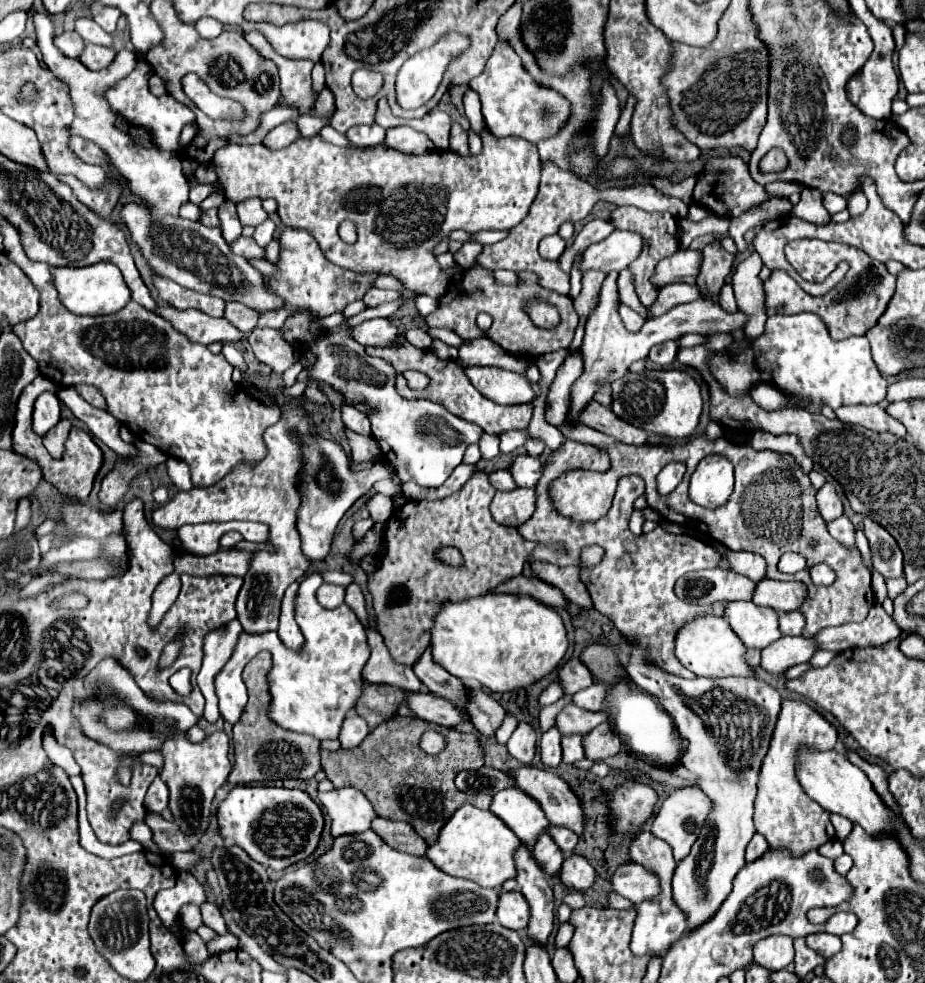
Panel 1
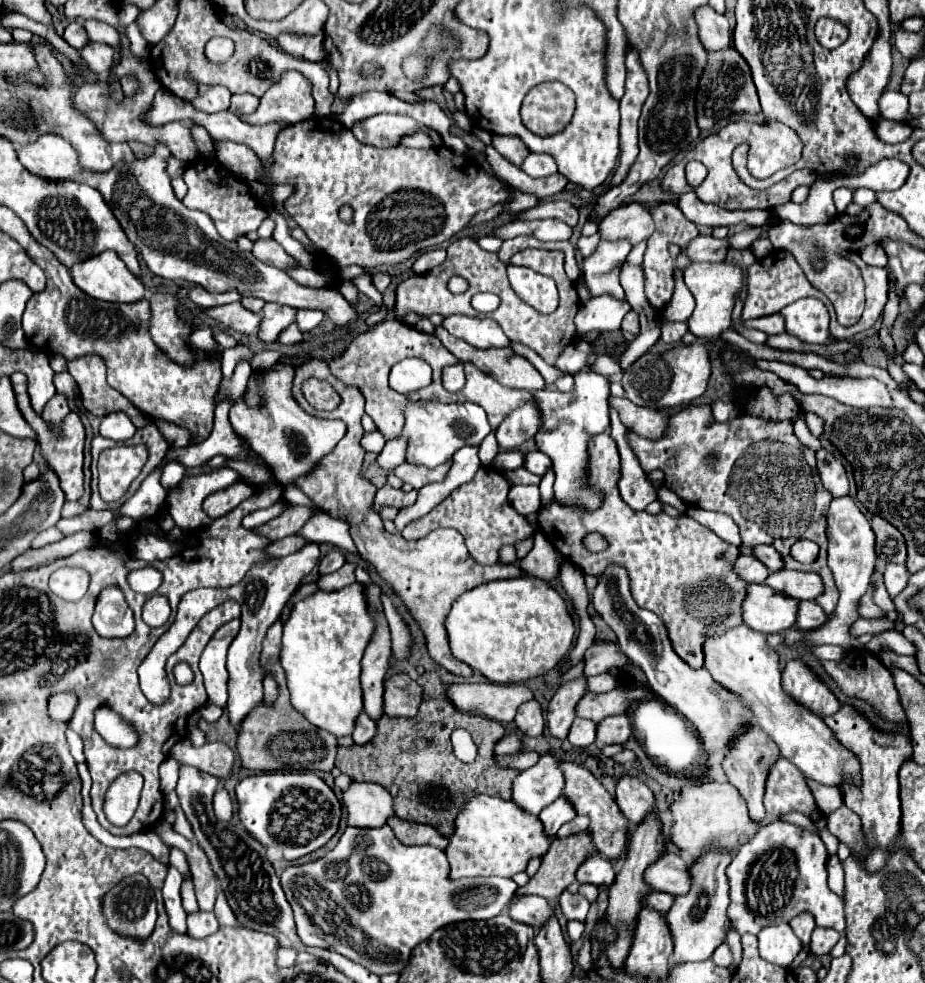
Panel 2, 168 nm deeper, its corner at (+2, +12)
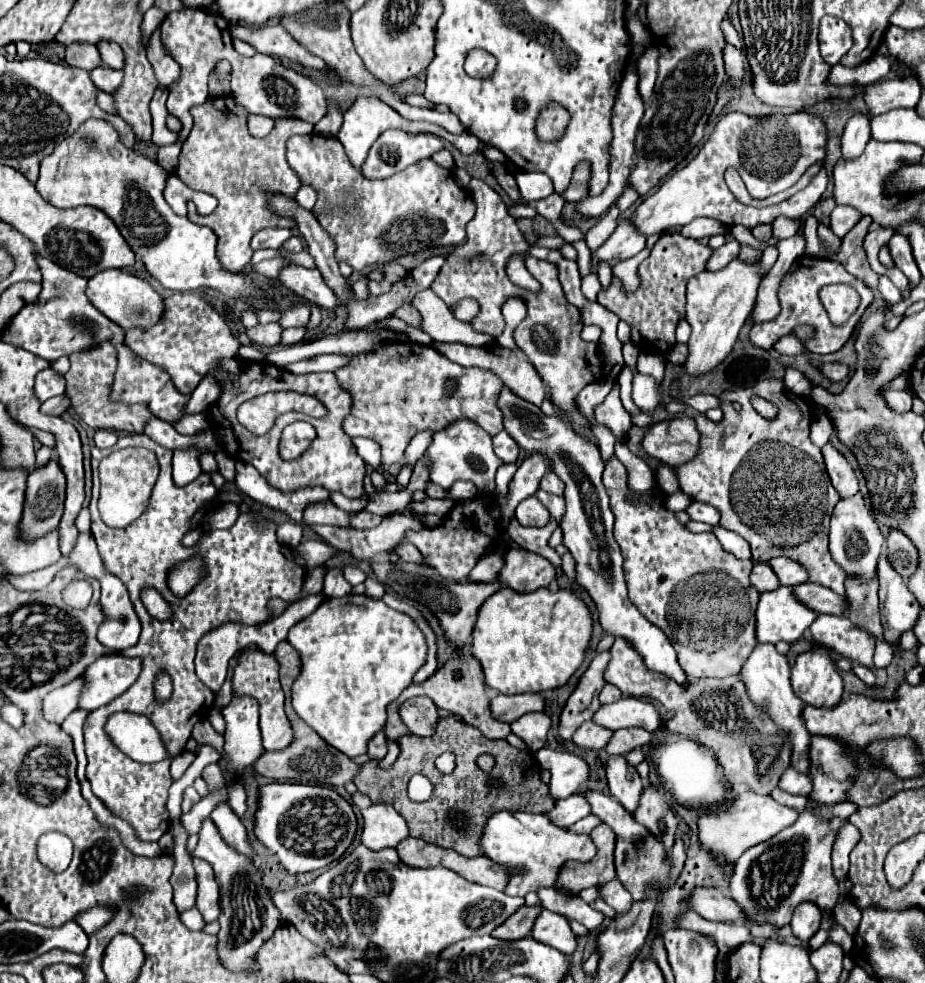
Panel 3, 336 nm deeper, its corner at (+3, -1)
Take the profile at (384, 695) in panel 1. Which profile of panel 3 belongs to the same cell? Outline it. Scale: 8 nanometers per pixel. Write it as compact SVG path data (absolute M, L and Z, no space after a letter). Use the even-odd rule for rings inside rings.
M412 697L406 703L400 705L400 717L404 725L410 729L410 733L418 737L430 737L436 731L436 719L438 709L428 697Z

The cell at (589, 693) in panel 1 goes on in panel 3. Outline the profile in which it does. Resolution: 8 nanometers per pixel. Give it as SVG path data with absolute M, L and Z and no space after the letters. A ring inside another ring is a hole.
M604 685L602 693L600 693L600 703L614 703L622 697L622 691L614 685Z

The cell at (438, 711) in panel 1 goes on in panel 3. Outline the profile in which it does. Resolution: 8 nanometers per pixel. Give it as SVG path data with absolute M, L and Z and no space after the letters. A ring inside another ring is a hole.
M498 695L492 699L490 703L490 711L492 717L498 721L506 721L512 723L518 717L522 717L524 713L530 711L542 711L544 709L544 697L542 695Z

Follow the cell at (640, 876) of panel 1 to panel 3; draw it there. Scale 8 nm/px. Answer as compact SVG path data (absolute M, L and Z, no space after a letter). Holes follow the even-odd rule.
M694 887L692 895L684 899L688 903L688 909L696 911L708 921L730 921L744 925L744 915L740 915L740 907L732 903L728 895L720 895L716 887Z

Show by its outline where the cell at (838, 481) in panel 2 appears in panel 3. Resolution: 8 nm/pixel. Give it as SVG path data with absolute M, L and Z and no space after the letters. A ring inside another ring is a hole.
M824 445L822 455L824 455L828 477L830 477L832 485L834 485L834 489L838 491L838 495L842 499L856 495L858 493L858 479L856 479L854 471L852 471L850 463L832 445Z

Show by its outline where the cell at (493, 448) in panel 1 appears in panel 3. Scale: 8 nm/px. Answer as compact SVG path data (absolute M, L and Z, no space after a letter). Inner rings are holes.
M456 481L448 491L448 501L462 501L462 499L474 499L478 495L478 489L472 485L472 481Z

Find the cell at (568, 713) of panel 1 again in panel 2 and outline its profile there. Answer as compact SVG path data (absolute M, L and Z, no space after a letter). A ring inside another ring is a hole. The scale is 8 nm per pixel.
M615 688L605 694L585 694L585 698L577 704L577 716L589 718L593 722L601 722L607 716L617 716L627 712L635 702L645 700L649 696L647 688L633 688L633 690L621 690Z

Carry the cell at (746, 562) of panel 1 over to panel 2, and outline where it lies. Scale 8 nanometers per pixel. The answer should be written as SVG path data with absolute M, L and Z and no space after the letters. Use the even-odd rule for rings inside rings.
M755 546L753 554L771 570L771 572L777 572L777 570L783 570L783 562L781 562L781 554L777 554L777 550L773 546Z

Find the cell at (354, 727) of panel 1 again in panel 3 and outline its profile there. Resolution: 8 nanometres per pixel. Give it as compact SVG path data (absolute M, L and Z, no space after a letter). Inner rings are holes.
M378 731L368 741L368 757L370 759L382 759L384 755L386 755L386 735L384 735L384 731Z

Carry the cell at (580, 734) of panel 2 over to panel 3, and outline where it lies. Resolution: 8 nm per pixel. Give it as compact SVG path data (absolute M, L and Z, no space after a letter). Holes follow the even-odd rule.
M586 721L572 737L574 745L580 747L580 749L592 749L592 751L598 751L602 749L608 739L612 737L612 731L610 729L604 729L592 721Z

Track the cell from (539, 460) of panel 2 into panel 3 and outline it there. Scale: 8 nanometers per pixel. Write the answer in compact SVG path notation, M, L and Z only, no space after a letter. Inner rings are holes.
M546 473L540 481L540 489L548 491L548 493L554 493L554 495L562 495L564 483L560 483L560 479L554 473Z

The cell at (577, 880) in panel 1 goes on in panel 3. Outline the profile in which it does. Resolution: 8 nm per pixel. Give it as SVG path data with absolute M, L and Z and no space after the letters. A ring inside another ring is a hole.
M618 879L600 883L596 887L600 889L600 899L606 901L616 913L624 913L628 909L628 905L632 905L632 895L624 889L624 885Z

